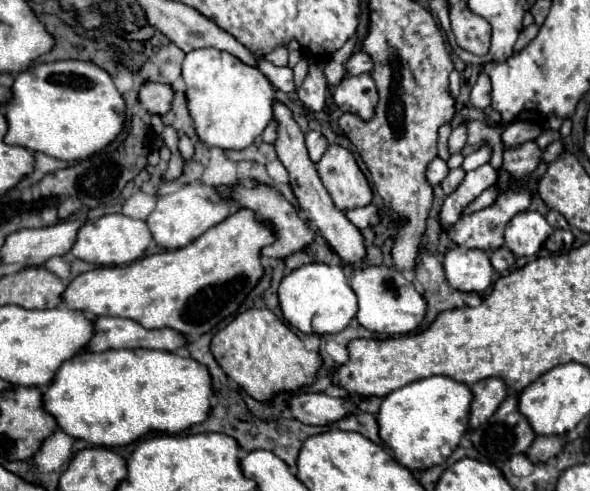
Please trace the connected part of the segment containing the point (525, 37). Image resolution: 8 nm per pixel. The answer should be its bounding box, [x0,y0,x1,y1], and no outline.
[514,25,538,53]

